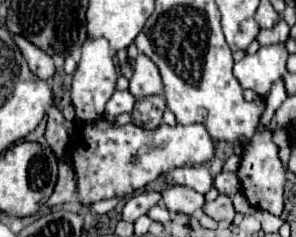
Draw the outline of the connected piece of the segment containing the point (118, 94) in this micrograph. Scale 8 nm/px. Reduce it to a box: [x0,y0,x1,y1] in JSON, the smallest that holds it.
[104,90,136,118]

